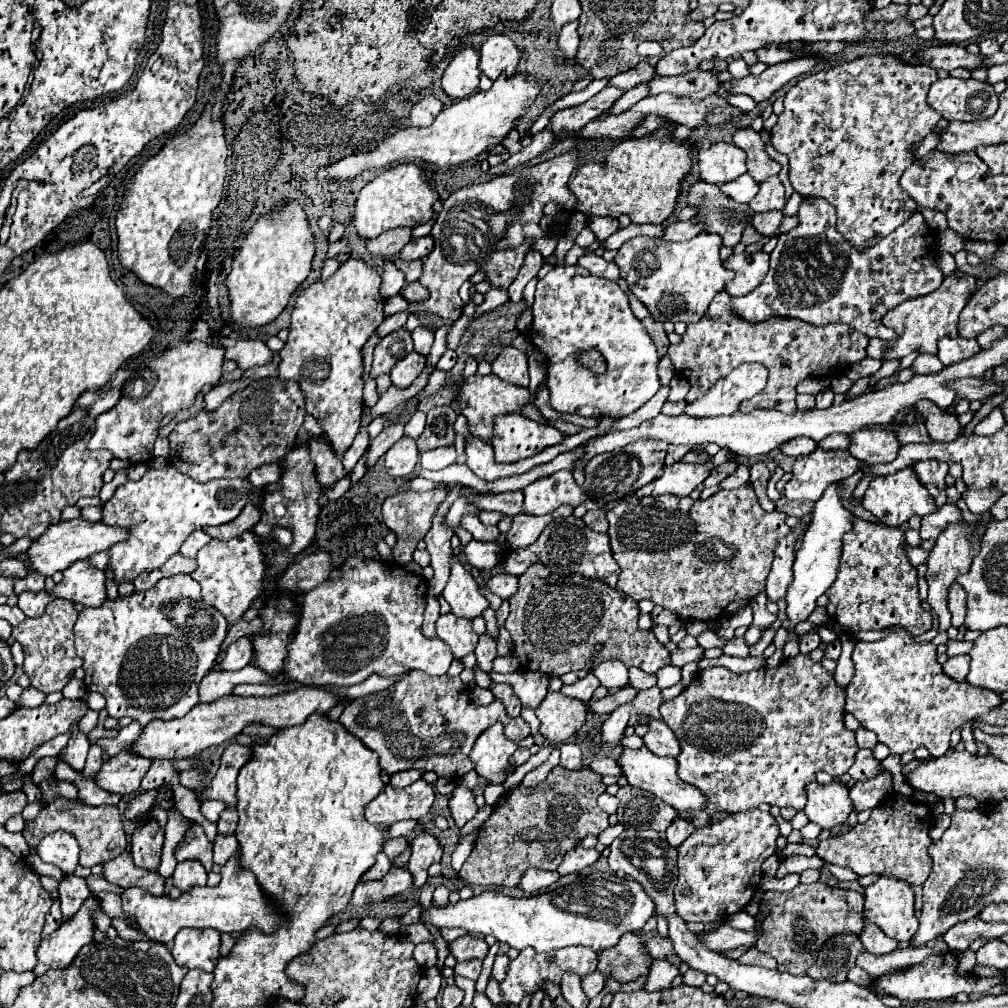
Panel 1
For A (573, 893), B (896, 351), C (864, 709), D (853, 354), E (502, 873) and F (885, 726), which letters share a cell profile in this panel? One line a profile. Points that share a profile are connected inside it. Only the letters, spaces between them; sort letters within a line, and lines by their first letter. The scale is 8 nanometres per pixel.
A
B
C F
D
E

